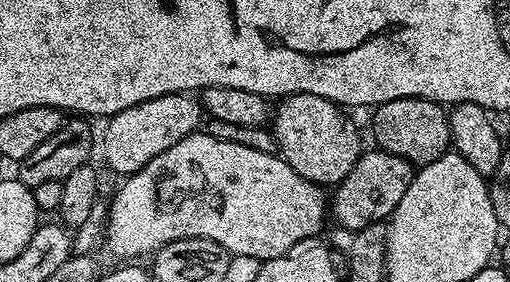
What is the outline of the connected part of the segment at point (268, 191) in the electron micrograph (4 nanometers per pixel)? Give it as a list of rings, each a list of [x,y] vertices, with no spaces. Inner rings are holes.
[[[196,131],[181,139],[179,143],[174,143],[168,150],[162,151],[155,159],[150,159],[149,163],[142,167],[141,170],[128,176],[124,180],[123,186],[115,193],[115,198],[109,201],[109,212],[106,218],[105,226],[105,245],[107,249],[116,257],[116,262],[127,263],[138,253],[147,253],[153,255],[161,247],[165,247],[170,241],[176,241],[184,237],[185,239],[213,239],[213,243],[217,243],[221,247],[225,247],[228,253],[240,257],[241,255],[249,255],[253,259],[257,259],[261,263],[269,259],[277,259],[281,255],[285,255],[292,247],[299,245],[301,239],[309,239],[310,237],[322,234],[323,220],[329,217],[329,197],[327,197],[320,186],[314,185],[309,179],[305,179],[301,175],[297,175],[297,171],[293,171],[293,167],[289,167],[289,163],[285,163],[282,157],[274,153],[266,153],[265,151],[253,151],[253,147],[241,147],[241,143],[229,143],[225,139],[213,139],[213,135],[209,135],[205,131]]]

